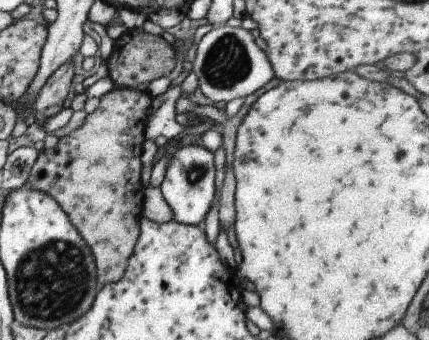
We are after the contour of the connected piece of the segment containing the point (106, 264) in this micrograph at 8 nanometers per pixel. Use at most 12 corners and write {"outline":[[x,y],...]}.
{"outline":[[113,87],[28,188],[122,278],[144,198],[147,92]]}

